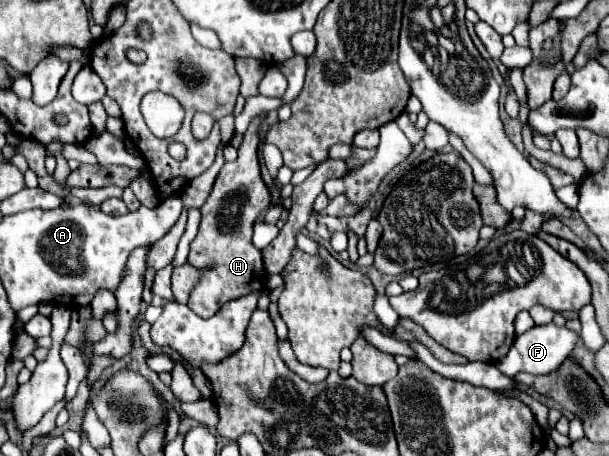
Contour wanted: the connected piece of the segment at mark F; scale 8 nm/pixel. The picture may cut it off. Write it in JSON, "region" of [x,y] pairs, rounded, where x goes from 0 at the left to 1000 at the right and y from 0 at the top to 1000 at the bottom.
{"region":[[[908,708],[878,713],[865,730],[852,735],[846,743],[836,774],[816,796],[816,809],[833,827],[842,827],[852,814],[862,814],[862,818],[872,818],[872,822],[901,822],[901,818],[908,818],[921,805],[921,796],[941,770],[944,752],[947,752],[947,735],[934,721],[928,721],[928,717],[915,717]]]}

